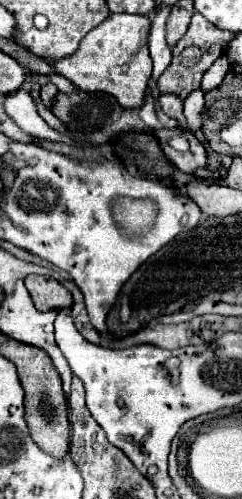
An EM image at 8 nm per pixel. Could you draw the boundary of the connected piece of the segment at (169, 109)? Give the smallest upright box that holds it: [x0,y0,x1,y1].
[159,94,185,126]

